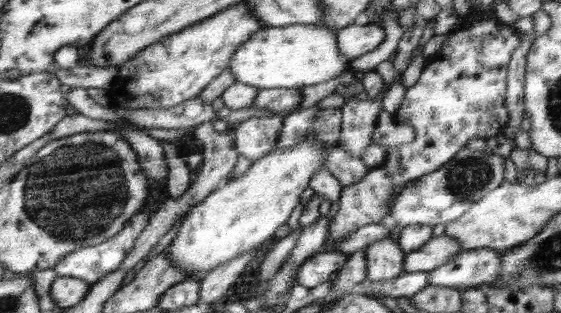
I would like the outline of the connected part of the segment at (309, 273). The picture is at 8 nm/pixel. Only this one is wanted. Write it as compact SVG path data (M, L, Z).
M319 251L318 254L312 255L312 258L304 260L304 264L296 274L296 283L310 289L324 282L334 282L340 268L348 262L348 258L350 255Z

